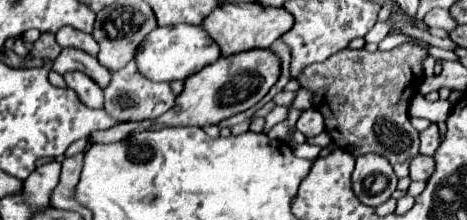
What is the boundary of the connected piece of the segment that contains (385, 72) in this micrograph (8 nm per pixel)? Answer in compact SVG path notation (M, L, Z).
M400 44L388 52L374 52L374 54L364 48L362 50L346 48L320 64L310 64L308 68L304 68L298 80L300 80L300 86L312 90L320 98L316 106L318 110L324 112L326 132L330 134L332 142L338 148L350 152L354 158L368 152L380 154L392 164L396 176L404 178L408 176L412 148L414 148L414 156L418 156L418 130L414 130L410 124L408 106L410 106L410 100L420 92L420 84L424 80L422 62L426 56L428 56L426 48L412 46L412 44Z

